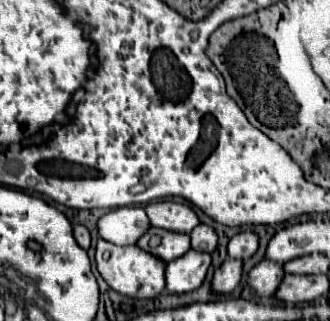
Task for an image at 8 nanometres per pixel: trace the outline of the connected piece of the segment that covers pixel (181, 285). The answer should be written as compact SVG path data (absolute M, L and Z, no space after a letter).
M191 248L181 258L167 264L167 268L165 268L167 290L173 294L183 294L183 292L191 292L191 290L199 288L201 282L205 280L209 264L211 264L209 252Z

